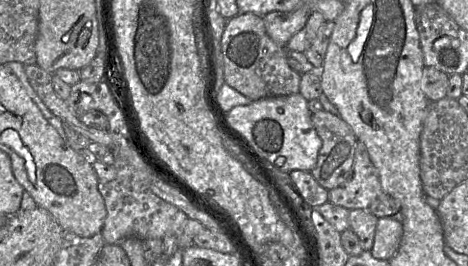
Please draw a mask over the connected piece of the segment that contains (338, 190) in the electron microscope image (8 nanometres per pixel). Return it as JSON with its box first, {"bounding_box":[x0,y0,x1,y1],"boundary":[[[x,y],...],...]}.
{"bounding_box":[328,141,400,218],"boundary":[[[361,141],[356,142],[351,177],[328,191],[328,201],[348,210],[365,210],[377,218],[400,212],[400,203],[382,189],[377,169]]]}

